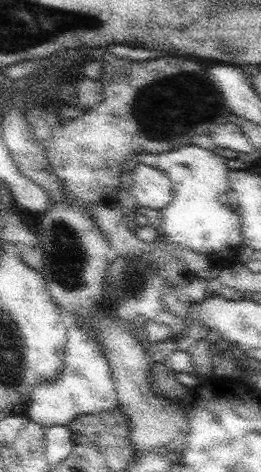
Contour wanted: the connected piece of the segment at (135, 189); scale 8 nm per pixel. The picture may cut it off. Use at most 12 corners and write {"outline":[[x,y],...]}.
{"outline":[[140,163],[128,191],[140,207],[161,210],[174,199],[172,180]]}

